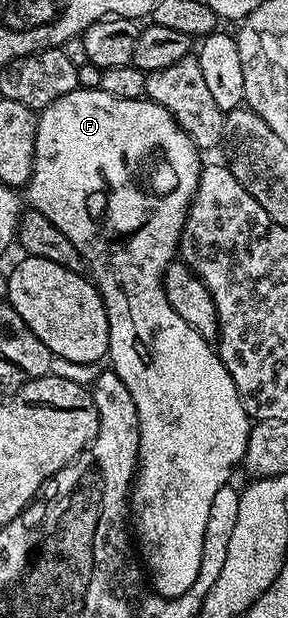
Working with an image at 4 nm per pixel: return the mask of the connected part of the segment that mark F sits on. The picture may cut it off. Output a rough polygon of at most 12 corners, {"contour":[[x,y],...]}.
{"contour":[[146,96],[38,111],[26,205],[81,252],[139,417],[150,589],[199,581],[253,425],[163,291],[201,151]]}

